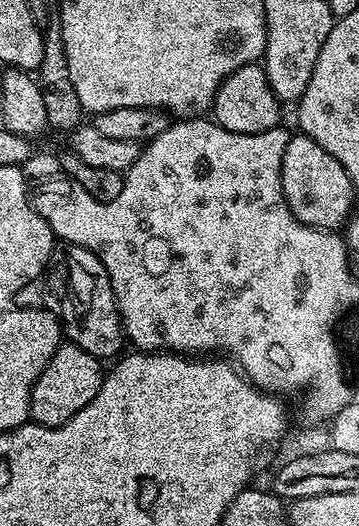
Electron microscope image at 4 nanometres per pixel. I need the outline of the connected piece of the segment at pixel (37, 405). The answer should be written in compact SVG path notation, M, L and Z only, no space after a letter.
M69 342L59 344L48 366L44 366L40 378L36 378L34 383L30 395L30 420L46 428L55 428L68 422L68 418L84 410L84 406L88 406L92 398L96 398L102 385L103 375L103 361L88 354L88 350L80 350L80 346Z

